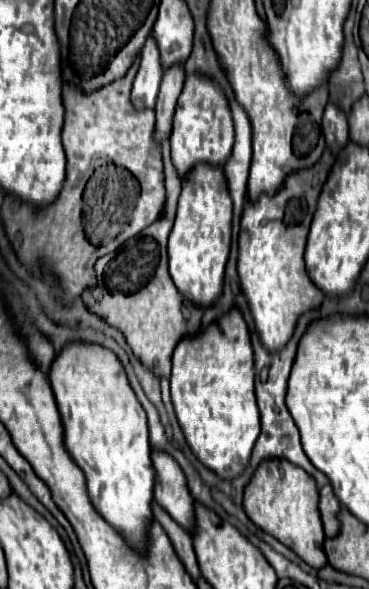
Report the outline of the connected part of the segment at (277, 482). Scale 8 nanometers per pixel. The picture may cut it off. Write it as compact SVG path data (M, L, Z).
M263 461L263 465L255 469L251 481L243 491L243 509L249 515L249 519L263 531L277 537L283 545L291 547L305 563L309 563L315 569L327 563L327 557L323 553L325 533L319 519L317 501L317 483L311 475L307 475L291 461Z

